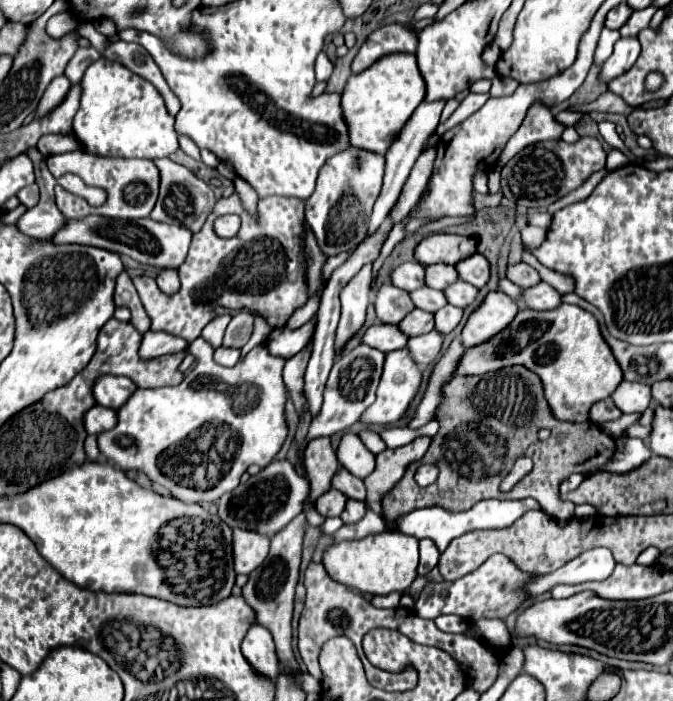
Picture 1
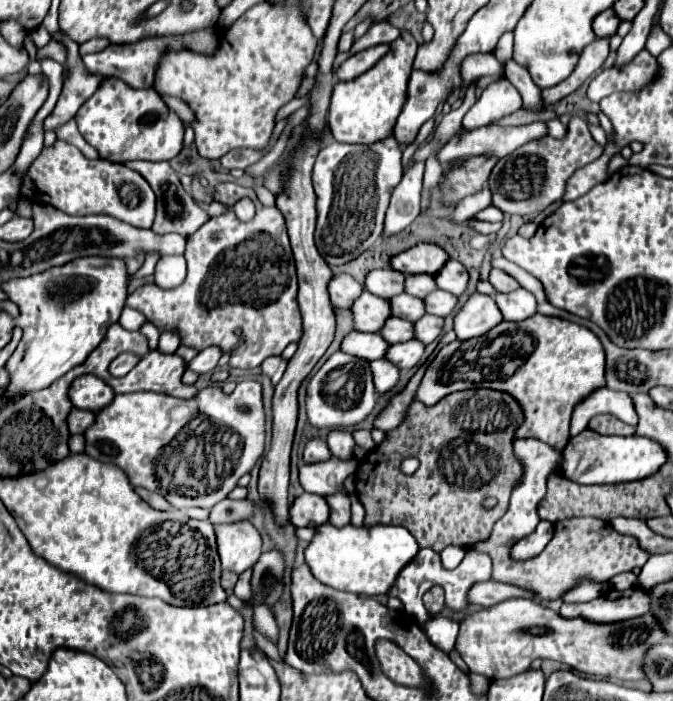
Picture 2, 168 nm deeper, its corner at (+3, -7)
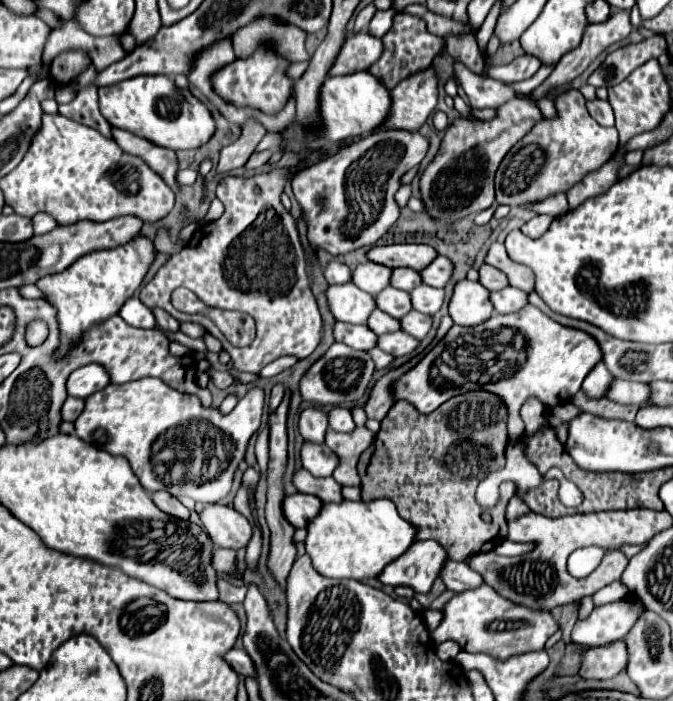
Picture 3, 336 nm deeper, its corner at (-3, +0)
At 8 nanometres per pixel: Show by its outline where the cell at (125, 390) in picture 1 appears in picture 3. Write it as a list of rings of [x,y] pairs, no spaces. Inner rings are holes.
[[[86,365],[68,377],[68,395],[86,399],[96,391],[102,391],[108,383],[110,379],[102,365]]]

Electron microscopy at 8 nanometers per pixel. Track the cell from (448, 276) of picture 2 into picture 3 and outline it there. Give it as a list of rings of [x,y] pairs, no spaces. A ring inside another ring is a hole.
[[[436,257],[428,267],[420,271],[422,283],[430,287],[444,287],[452,275],[452,263],[446,257]]]

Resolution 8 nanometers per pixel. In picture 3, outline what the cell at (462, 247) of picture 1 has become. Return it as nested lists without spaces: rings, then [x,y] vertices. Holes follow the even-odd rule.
[[[386,245],[386,247],[372,247],[366,253],[366,259],[390,269],[396,267],[408,267],[414,271],[422,271],[422,267],[426,267],[432,259],[436,257],[436,251],[432,247],[426,245]]]

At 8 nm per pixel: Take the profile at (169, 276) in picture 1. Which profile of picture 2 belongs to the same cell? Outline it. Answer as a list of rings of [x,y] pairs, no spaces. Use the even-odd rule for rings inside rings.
[[[164,256],[156,264],[154,282],[160,288],[178,288],[186,278],[186,260],[184,256]]]

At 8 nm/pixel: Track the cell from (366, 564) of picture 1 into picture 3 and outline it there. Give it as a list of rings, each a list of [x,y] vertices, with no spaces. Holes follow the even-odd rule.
[[[388,499],[374,501],[342,501],[322,503],[322,511],[306,525],[306,553],[314,569],[324,577],[368,579],[376,577],[390,559],[402,555],[414,543],[414,527],[410,527]]]

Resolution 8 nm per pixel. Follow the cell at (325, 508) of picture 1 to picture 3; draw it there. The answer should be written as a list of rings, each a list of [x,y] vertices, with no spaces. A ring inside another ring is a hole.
[[[294,493],[294,495],[282,499],[282,515],[296,529],[306,527],[306,523],[310,523],[310,519],[314,519],[314,515],[320,511],[320,507],[322,507],[322,501],[318,497],[304,495],[304,493]]]

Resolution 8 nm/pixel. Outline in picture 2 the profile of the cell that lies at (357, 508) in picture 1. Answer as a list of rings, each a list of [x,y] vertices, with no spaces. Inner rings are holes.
[[[334,494],[332,498],[326,498],[330,506],[330,524],[332,526],[346,526],[350,522],[350,498],[342,494]]]

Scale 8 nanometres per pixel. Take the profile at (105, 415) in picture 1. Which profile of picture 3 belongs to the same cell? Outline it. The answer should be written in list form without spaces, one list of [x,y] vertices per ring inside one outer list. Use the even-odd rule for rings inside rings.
[[[68,397],[62,405],[62,421],[74,421],[82,413],[82,407],[84,407],[84,399]]]

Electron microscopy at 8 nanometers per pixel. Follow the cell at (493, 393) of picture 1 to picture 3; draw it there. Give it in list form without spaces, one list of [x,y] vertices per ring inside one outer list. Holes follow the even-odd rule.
[[[470,391],[466,395],[452,397],[434,411],[434,415],[418,415],[414,407],[406,401],[396,401],[388,415],[380,421],[380,431],[376,433],[372,445],[364,451],[358,463],[358,473],[362,479],[362,499],[390,499],[400,517],[416,527],[416,539],[434,539],[438,541],[450,559],[464,561],[470,555],[492,551],[500,543],[488,543],[492,539],[504,541],[508,535],[506,525],[506,505],[516,493],[512,481],[500,485],[500,501],[492,509],[472,505],[478,483],[496,469],[504,467],[504,449],[506,449],[506,407],[502,399],[488,395],[486,391]]]

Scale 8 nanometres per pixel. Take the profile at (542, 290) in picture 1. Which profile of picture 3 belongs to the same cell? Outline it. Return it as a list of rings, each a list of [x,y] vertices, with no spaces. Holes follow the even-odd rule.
[[[504,287],[500,291],[492,291],[490,293],[490,303],[494,305],[496,313],[514,313],[518,309],[522,309],[528,301],[526,301],[526,293],[514,287]]]

